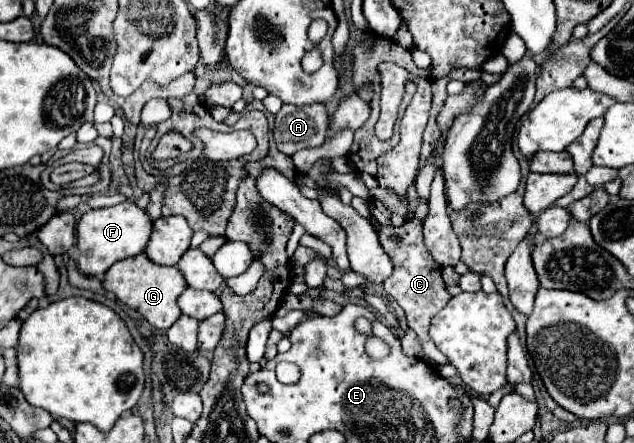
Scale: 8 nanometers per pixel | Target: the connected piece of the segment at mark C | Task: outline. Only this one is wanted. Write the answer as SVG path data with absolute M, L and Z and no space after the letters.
M408 219L402 227L382 227L380 231L380 243L386 251L386 255L390 255L390 261L394 265L392 275L384 281L384 291L396 299L396 303L404 309L406 319L408 319L408 327L416 333L420 347L422 347L422 355L430 361L430 363L448 363L444 359L442 353L438 353L436 345L430 341L428 335L428 327L430 327L430 319L442 309L442 305L446 305L446 301L450 299L450 295L446 293L442 275L440 275L440 265L430 257L422 237L416 237L416 225L422 225L416 219Z

